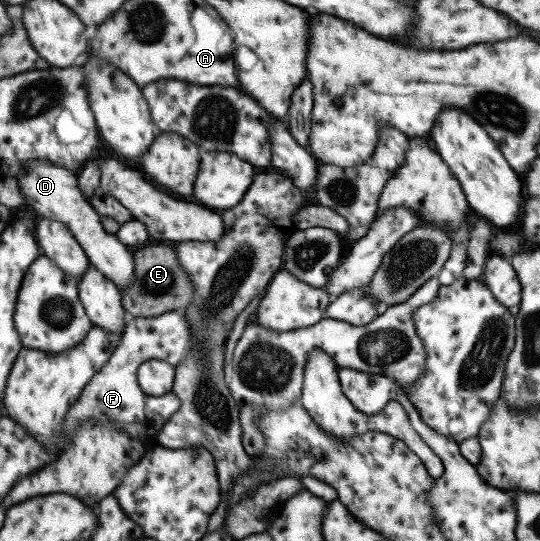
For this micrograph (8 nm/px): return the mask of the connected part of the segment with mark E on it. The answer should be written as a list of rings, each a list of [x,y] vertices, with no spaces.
[[[162,244],[134,248],[134,275],[129,285],[120,292],[121,303],[127,316],[153,318],[160,314],[181,310],[191,303],[192,280],[182,269],[175,248]]]

